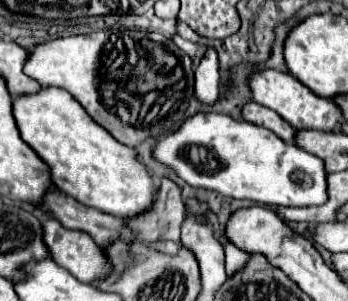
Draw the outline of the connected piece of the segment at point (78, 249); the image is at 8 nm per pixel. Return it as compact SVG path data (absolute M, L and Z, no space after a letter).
M42 220L46 248L50 248L52 260L66 268L80 282L94 284L110 272L110 264L102 254L102 248L80 230L68 230L58 220Z

